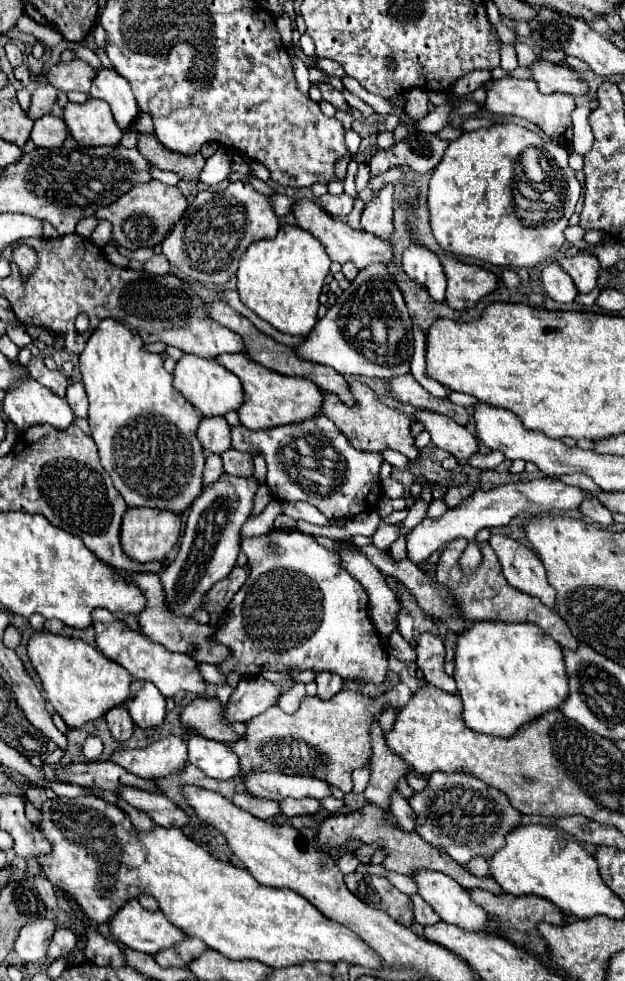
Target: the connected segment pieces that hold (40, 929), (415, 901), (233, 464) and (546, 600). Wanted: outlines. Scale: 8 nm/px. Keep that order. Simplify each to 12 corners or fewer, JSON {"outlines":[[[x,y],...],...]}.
{"outlines":[[[56,923],[24,925],[14,951],[24,963],[46,959]],[[410,895],[420,925],[438,923],[438,915],[418,895]],[[224,451],[224,471],[230,475],[250,477],[252,459],[246,453]],[[492,535],[502,573],[512,587],[554,607],[556,593],[532,549]]]}

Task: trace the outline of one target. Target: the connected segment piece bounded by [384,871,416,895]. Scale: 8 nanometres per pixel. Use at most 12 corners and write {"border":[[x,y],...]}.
{"border":[[384,873],[384,877],[402,893],[416,893],[410,877],[394,873]]}

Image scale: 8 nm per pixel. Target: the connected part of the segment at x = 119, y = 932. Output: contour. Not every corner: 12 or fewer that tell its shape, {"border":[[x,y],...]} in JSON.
{"border":[[128,901],[108,927],[118,943],[150,955],[184,939],[162,917]]}

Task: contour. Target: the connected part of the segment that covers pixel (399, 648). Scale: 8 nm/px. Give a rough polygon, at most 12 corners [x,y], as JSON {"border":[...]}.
{"border":[[390,635],[386,653],[400,661],[414,661],[412,645],[400,635]]}

